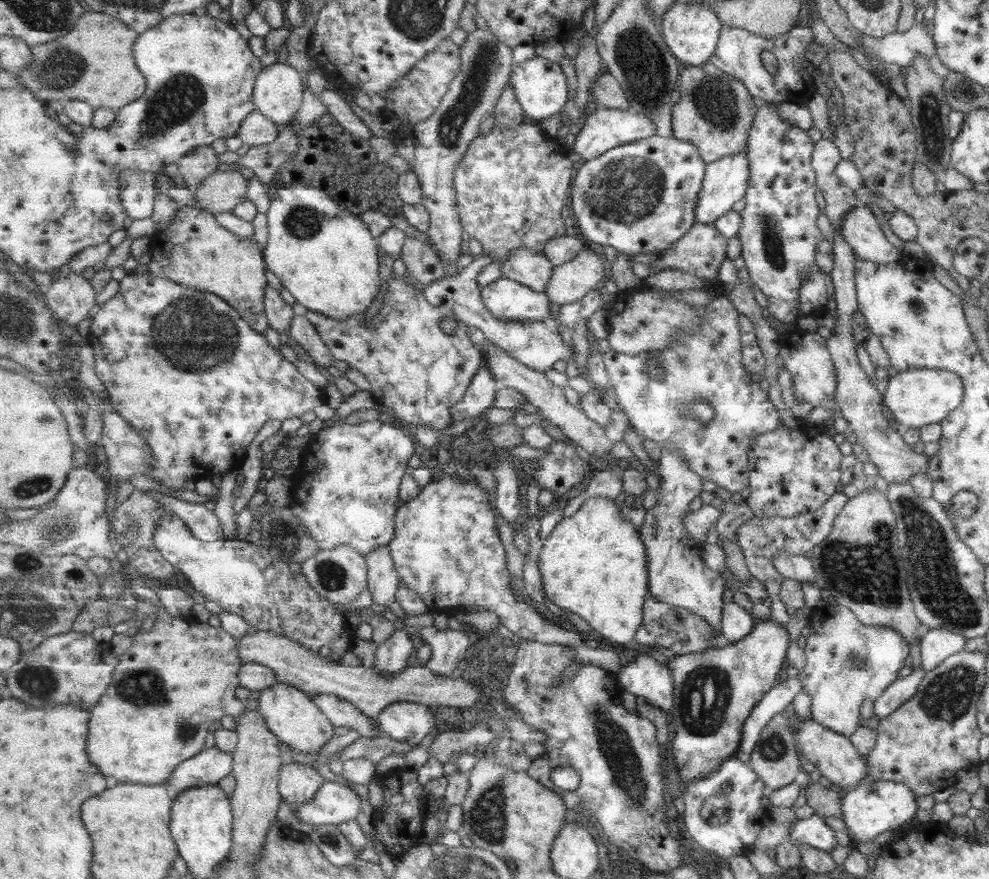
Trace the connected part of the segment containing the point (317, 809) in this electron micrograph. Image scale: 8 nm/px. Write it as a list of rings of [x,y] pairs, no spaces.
[[[327,781],[315,795],[315,800],[297,805],[295,811],[302,822],[313,827],[342,825],[359,816],[363,802],[353,789]]]

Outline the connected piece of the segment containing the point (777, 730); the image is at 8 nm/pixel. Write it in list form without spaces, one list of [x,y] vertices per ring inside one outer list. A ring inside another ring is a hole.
[[[775,714],[765,724],[748,761],[748,766],[762,780],[767,791],[793,783],[799,766],[806,765],[797,757],[795,744],[786,716]]]

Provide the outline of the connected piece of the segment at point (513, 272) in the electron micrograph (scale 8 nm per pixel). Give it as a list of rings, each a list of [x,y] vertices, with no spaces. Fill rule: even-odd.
[[[518,249],[506,262],[501,262],[500,268],[502,276],[515,279],[533,290],[546,292],[554,276],[555,265],[544,254]]]

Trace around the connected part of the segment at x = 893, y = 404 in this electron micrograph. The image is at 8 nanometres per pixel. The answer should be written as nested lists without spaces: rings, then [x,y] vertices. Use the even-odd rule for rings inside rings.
[[[909,369],[888,377],[885,395],[881,399],[891,411],[894,424],[899,428],[919,428],[941,422],[955,410],[963,397],[963,381],[955,373],[943,369]]]

